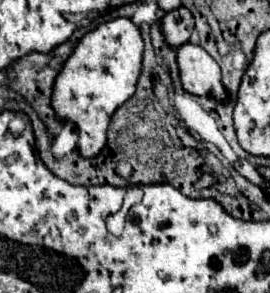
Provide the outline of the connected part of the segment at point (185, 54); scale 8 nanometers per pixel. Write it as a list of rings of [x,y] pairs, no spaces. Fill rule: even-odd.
[[[186,42],[177,52],[177,64],[186,92],[211,96],[218,101],[228,98],[221,83],[221,70],[206,50]]]

